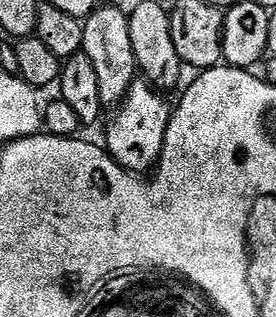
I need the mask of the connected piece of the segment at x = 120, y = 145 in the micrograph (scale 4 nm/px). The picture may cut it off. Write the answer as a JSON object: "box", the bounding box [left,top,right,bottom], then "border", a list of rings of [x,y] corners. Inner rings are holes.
{"box":[104,80,172,172],"border":[[[135,80],[111,113],[115,114],[106,126],[104,149],[116,160],[116,164],[120,164],[124,169],[131,172],[150,172],[157,167],[172,113],[171,103],[166,103],[162,98],[165,97],[149,82]]]}

